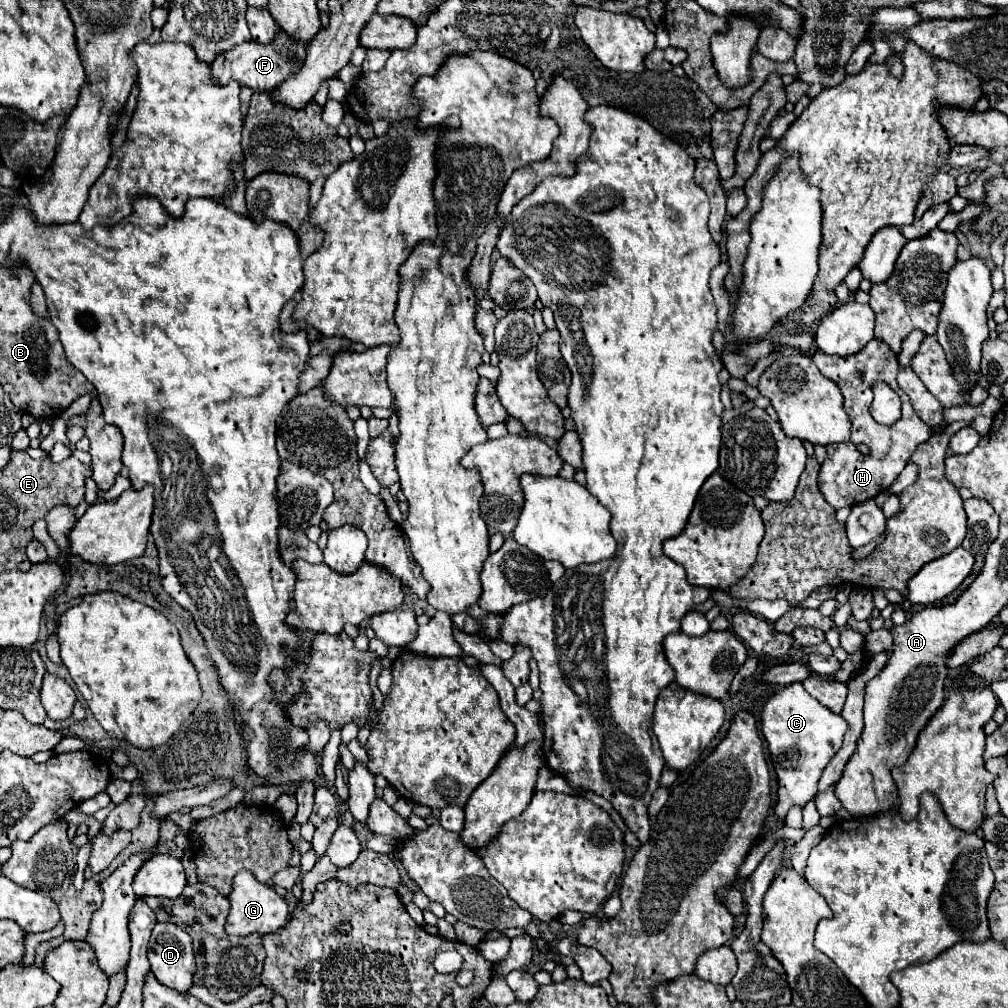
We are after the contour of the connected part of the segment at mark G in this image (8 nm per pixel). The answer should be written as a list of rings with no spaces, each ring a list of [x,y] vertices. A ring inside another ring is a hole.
[[[240,871],[234,877],[234,889],[228,895],[230,899],[230,915],[226,921],[226,933],[228,935],[248,935],[258,931],[260,935],[278,931],[288,923],[288,905],[284,897],[280,897],[270,885],[260,883],[250,871]]]

